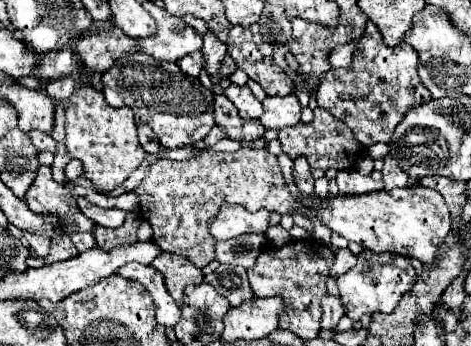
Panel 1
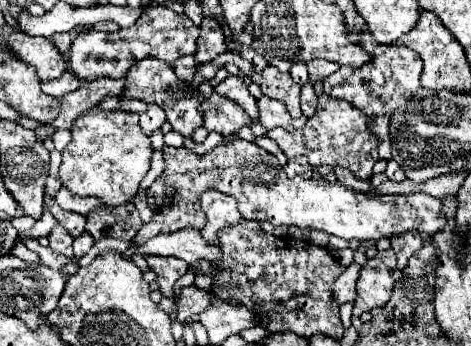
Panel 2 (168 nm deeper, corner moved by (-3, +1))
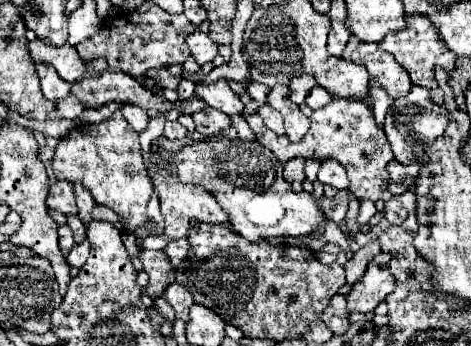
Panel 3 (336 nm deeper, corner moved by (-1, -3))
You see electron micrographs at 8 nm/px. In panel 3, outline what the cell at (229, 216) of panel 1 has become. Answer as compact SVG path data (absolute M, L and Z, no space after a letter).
M160 137L156 141L156 145L160 147L156 155L152 155L152 161L148 165L148 173L150 179L154 183L154 189L160 197L160 205L162 205L162 215L164 215L164 234L161 238L145 238L143 239L143 250L163 250L170 241L176 241L188 235L188 219L196 217L202 223L208 225L218 225L218 223L226 223L228 221L228 213L224 213L218 205L218 201L212 197L212 193L204 191L200 185L184 185L178 181L176 177L176 165L172 161L172 155L182 149L184 145L188 145L190 139L180 139L180 141L170 141L166 137Z

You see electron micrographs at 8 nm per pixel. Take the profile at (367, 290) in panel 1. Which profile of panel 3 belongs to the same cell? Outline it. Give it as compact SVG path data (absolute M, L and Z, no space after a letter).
M378 253L370 261L364 277L352 285L346 297L350 313L370 313L394 291L394 277L388 271L388 261L388 253Z

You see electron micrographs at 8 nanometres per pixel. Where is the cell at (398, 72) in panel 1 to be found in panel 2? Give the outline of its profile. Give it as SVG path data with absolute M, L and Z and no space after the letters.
M370 45L366 49L370 53L370 61L362 65L362 69L338 69L332 73L322 85L324 93L330 97L338 97L344 101L350 101L354 107L362 109L366 117L370 119L370 129L382 141L388 137L388 123L392 117L392 111L396 107L404 107L412 93L420 87L420 73L422 73L422 59L406 47L398 45Z

